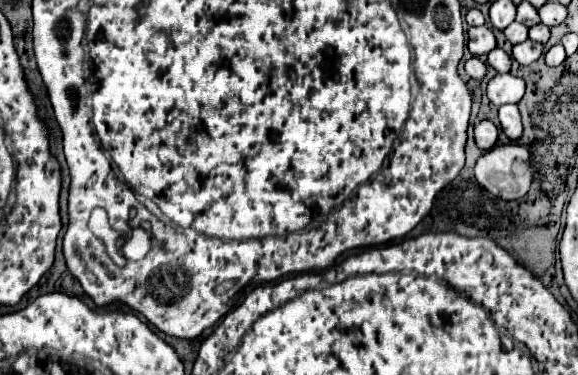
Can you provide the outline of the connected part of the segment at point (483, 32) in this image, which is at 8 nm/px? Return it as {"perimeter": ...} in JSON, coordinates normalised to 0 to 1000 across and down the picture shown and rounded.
{"perimeter":[[[843,69],[811,75],[808,96],[811,96],[808,128],[811,128],[811,139],[815,139],[818,149],[839,149],[839,144],[846,144],[846,139],[860,123],[856,91],[853,91]]]}

